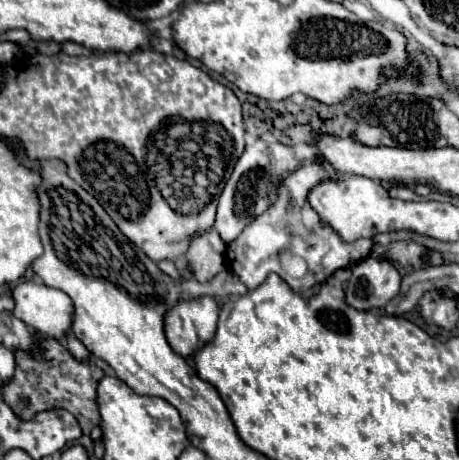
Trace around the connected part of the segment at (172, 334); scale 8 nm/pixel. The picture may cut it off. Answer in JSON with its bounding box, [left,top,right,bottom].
[164,297,218,359]

